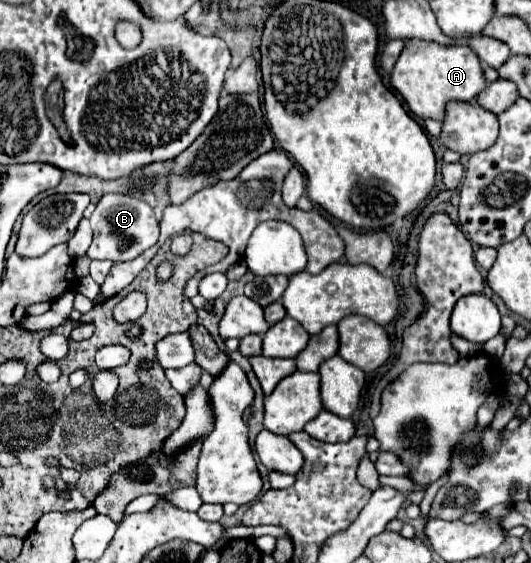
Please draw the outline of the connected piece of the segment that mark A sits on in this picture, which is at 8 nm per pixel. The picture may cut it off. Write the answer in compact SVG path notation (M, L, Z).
M427 40L405 42L405 50L393 68L391 84L405 98L409 110L417 118L433 120L445 118L445 106L449 102L471 102L487 86L481 60L467 44L443 46Z

